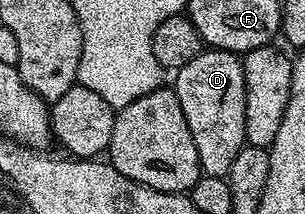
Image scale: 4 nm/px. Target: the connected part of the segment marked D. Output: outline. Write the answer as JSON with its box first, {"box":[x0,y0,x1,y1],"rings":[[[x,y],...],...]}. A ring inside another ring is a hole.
{"box":[172,48,247,178],"rings":[[[213,48],[203,49],[202,53],[196,56],[196,60],[188,60],[173,75],[174,83],[172,89],[174,95],[180,100],[180,109],[184,111],[184,120],[188,120],[188,132],[192,132],[192,144],[196,144],[196,156],[202,165],[202,173],[208,176],[220,176],[226,178],[232,168],[232,160],[236,160],[236,152],[240,152],[243,146],[247,145],[246,129],[244,128],[244,116],[246,115],[246,85],[244,84],[244,68],[242,67],[242,58],[239,55],[228,52],[227,50],[216,50]]]}

